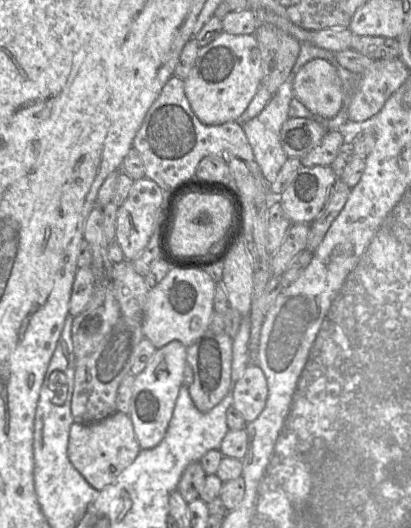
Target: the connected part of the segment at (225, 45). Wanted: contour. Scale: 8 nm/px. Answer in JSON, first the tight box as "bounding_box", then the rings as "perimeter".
{"bounding_box":[184,32,262,125],"perimeter":[[[222,32],[211,43],[199,49],[195,65],[184,80],[185,94],[198,119],[205,125],[221,125],[239,120],[261,86],[262,60],[254,34],[234,35]]]}

